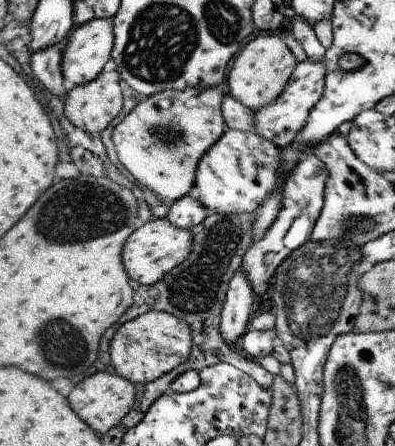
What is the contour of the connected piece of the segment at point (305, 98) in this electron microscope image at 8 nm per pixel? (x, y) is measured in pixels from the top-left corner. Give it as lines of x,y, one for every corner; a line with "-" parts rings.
304,60
295,68
294,74
291,76
291,82
287,88
276,99
275,103
270,103
267,107
260,107
260,110
254,110
256,117
256,129
258,135
263,136
266,140
271,140
280,149
287,147
290,143
295,142
296,135
303,131
307,126
311,112
319,104
326,90
327,65
324,60
318,63

